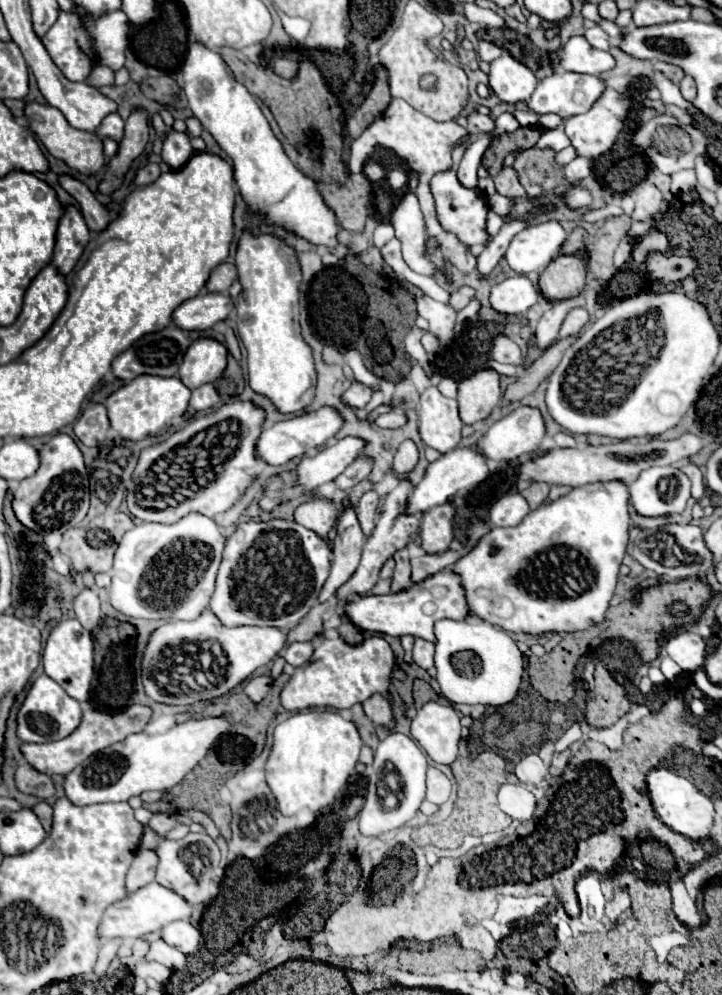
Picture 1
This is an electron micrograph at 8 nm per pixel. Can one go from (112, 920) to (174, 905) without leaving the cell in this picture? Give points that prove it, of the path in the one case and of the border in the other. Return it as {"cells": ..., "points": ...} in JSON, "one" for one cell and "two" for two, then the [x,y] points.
{"cells":"one","points":[[143,915]]}

